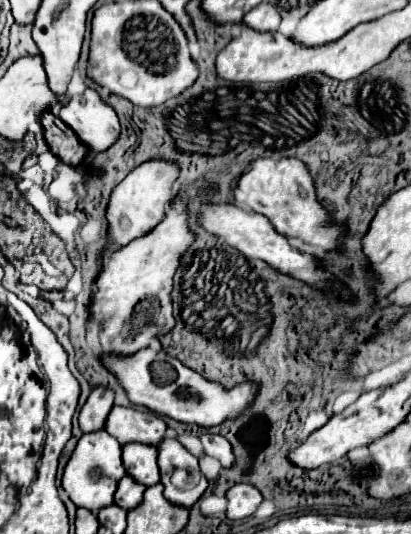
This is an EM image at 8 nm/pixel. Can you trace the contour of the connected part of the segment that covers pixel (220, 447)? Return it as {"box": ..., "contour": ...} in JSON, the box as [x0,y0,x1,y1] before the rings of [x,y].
{"box":[200,434,236,468],"contour":[[[204,434],[204,436],[200,436],[200,440],[202,440],[202,446],[204,446],[204,452],[208,456],[218,458],[222,468],[230,468],[230,466],[236,464],[236,456],[232,452],[232,446],[230,446],[230,442],[224,436]]]}

